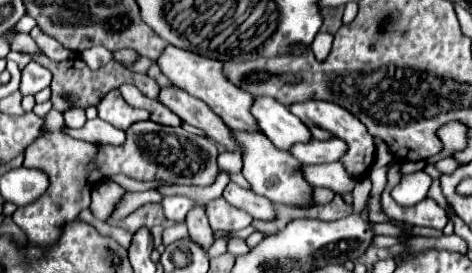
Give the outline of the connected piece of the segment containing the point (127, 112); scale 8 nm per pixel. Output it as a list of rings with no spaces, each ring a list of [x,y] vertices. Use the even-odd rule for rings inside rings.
[[[114,89],[112,93],[108,93],[108,97],[104,97],[104,101],[100,101],[100,105],[98,105],[98,117],[104,119],[106,123],[114,125],[116,129],[126,131],[130,125],[148,119],[148,111],[130,107],[122,99],[120,91]]]

